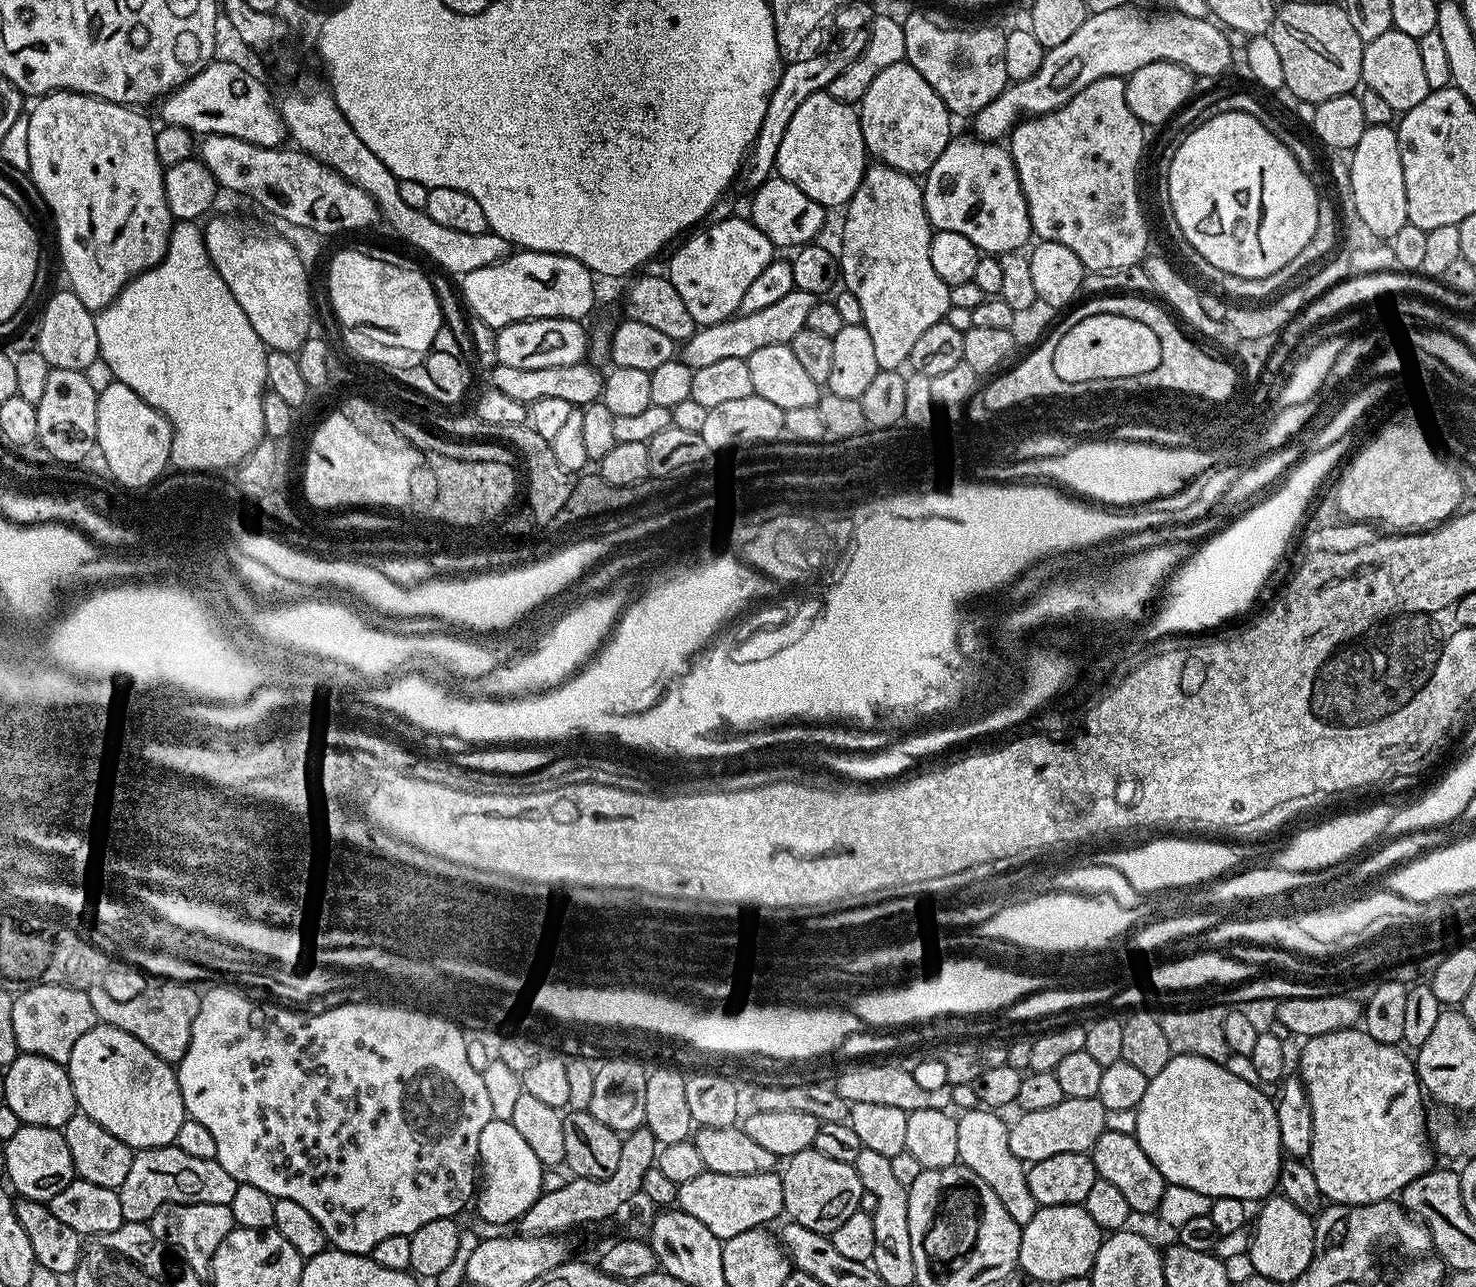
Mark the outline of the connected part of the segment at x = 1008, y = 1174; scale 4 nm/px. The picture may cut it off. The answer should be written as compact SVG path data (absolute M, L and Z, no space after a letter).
M975 1106L969 1112L959 1113L956 1125L958 1126L958 1154L959 1163L964 1167L974 1170L994 1194L998 1194L998 1202L1006 1206L1006 1211L1010 1213L1010 1218L1014 1222L1023 1226L1034 1218L1038 1207L1034 1194L1030 1194L1028 1185L1028 1174L1025 1161L1020 1160L1010 1150L1010 1138L1008 1137L1009 1125L1004 1124L1003 1115L989 1110L983 1106Z

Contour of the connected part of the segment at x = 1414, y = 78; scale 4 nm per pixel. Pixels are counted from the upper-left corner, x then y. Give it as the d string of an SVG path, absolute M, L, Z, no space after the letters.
M1395 30L1364 45L1360 79L1367 91L1378 94L1385 102L1390 102L1393 113L1396 114L1406 113L1418 106L1418 102L1422 102L1422 98L1426 98L1430 91L1426 74L1422 71L1422 57L1418 55L1417 37Z

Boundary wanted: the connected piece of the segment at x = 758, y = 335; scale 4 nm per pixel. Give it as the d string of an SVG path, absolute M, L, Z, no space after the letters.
M774 302L774 306L766 306L762 310L757 310L755 314L737 314L731 320L697 327L696 333L679 345L679 359L693 370L714 366L719 361L725 361L726 358L747 361L750 354L762 350L765 346L778 346L785 343L784 310L786 310L785 302Z

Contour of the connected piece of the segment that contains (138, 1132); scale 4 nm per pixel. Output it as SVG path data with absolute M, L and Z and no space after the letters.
M98 1022L78 1042L67 1062L77 1109L133 1150L166 1148L186 1118L173 1065L167 1064L134 1034Z

